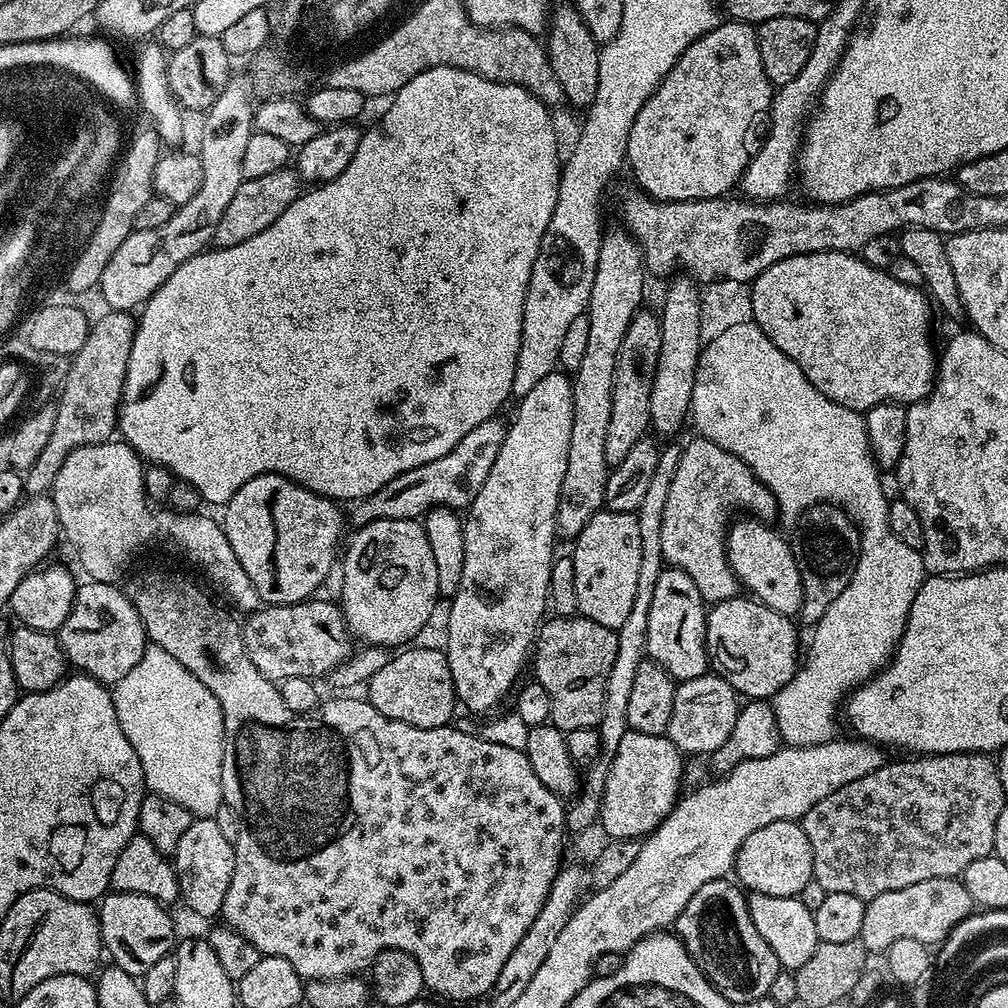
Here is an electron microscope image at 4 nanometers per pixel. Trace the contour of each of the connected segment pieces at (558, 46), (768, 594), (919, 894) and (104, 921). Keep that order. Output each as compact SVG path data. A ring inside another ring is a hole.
M571 3L564 4L556 13L551 13L546 24L546 51L548 61L552 63L554 74L560 88L564 91L564 100L580 110L587 110L598 94L598 62L601 45L590 34L580 11Z
M755 518L740 519L729 527L726 541L728 561L737 580L745 589L749 588L747 591L761 604L770 606L770 610L778 610L778 614L783 616L795 617L802 606L802 578L798 574L798 562L791 543L787 539L783 540L771 528L771 523Z
M930 878L926 882L914 882L914 886L906 886L906 890L878 894L878 898L865 903L864 909L866 918L862 918L858 939L869 953L883 954L898 942L898 938L918 938L918 942L929 946L947 941L955 927L973 914L974 905L970 894L966 894L963 879Z
M109 891L99 901L100 939L103 947L113 956L115 967L126 970L130 975L142 978L158 958L173 951L176 932L172 929L169 909L154 898L142 894Z

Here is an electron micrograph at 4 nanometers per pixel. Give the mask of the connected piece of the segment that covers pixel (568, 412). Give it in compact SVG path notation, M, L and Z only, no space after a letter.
M557 370L546 374L530 394L519 397L516 408L516 421L507 425L508 433L502 442L502 450L498 450L498 458L494 458L494 466L490 466L490 474L486 474L486 482L482 482L482 490L478 490L478 498L474 498L470 511L464 520L464 545L466 558L462 562L462 582L458 586L456 595L451 597L452 609L448 612L448 648L446 655L450 674L454 678L456 698L461 705L464 704L472 712L488 712L496 708L504 700L504 695L512 688L512 683L520 676L524 668L524 659L529 659L534 648L536 634L550 608L550 574L552 573L552 543L558 540L556 527L556 511L562 490L562 478L566 478L566 458L570 454L570 426L574 426L574 394L572 393L572 376Z

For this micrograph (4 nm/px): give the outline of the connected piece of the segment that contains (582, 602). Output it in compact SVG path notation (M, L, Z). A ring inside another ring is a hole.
M596 512L575 536L573 544L576 545L570 549L570 555L574 562L574 590L578 590L579 615L598 622L598 626L613 630L620 628L634 607L634 594L638 594L638 569L642 562L642 534L638 530L638 518L630 512Z

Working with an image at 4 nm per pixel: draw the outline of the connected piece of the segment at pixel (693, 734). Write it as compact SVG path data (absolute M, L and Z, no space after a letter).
M705 674L698 678L681 680L676 685L674 710L670 710L670 726L666 735L685 757L704 756L707 752L708 755L715 754L730 738L741 707L738 693L719 674Z

